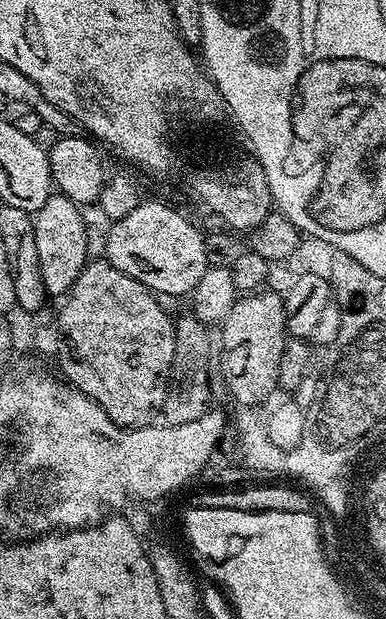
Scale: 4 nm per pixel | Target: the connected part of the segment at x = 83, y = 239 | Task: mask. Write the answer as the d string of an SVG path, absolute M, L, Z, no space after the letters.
M54 192L39 209L32 214L36 250L39 251L39 269L42 271L43 287L49 295L64 295L79 279L85 262L90 260L89 229L85 226L82 206L62 193Z

